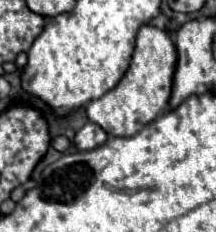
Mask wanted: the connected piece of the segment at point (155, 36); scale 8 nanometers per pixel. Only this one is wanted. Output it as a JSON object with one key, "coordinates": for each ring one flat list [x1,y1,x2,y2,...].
{"coordinates":[[141,26,129,70,113,90,87,104,89,120,99,124,109,136,135,136,145,124,149,124,149,120,155,120,165,108,169,108,175,68,177,48,169,34,155,26]]}

